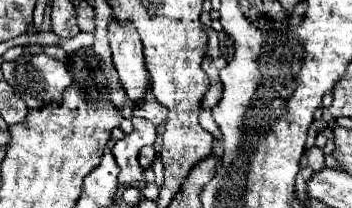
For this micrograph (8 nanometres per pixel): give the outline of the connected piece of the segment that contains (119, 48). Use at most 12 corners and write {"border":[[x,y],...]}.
{"border":[[109,23],[119,81],[133,103],[149,89],[133,23]]}

